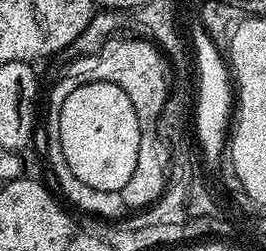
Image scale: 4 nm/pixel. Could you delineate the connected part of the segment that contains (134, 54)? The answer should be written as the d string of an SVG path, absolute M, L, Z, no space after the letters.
M123 40L116 41L99 58L104 57L100 62L95 62L90 68L83 68L67 75L71 82L83 86L87 83L87 78L91 78L92 71L94 74L99 74L99 82L117 84L117 88L121 88L121 92L125 92L125 96L129 96L129 101L132 102L133 108L137 112L141 144L137 148L137 168L133 168L133 176L129 176L129 181L126 182L125 188L121 192L121 202L128 211L138 212L162 196L169 179L169 167L172 163L170 152L155 128L155 121L163 113L159 108L159 102L169 102L163 97L163 83L169 80L169 62L154 41L121 41Z

